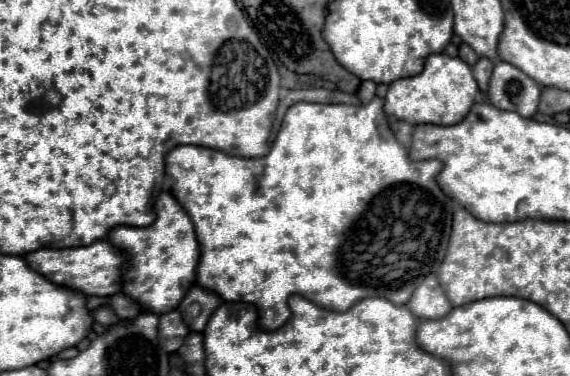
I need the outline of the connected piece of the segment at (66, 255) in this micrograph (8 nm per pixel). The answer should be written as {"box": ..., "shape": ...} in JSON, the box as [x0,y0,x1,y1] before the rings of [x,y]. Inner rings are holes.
{"box":[25,192,199,314],"shape":[[[161,192],[155,202],[157,220],[147,228],[117,226],[109,232],[109,242],[97,240],[89,246],[77,248],[41,248],[25,254],[25,260],[33,270],[45,276],[49,282],[75,290],[83,296],[113,296],[119,290],[135,300],[141,310],[153,314],[165,314],[177,308],[181,298],[195,282],[195,266],[199,260],[199,244],[193,224],[181,204],[171,192]],[[125,260],[125,264],[123,264]],[[123,264],[123,268],[121,268]]]}

